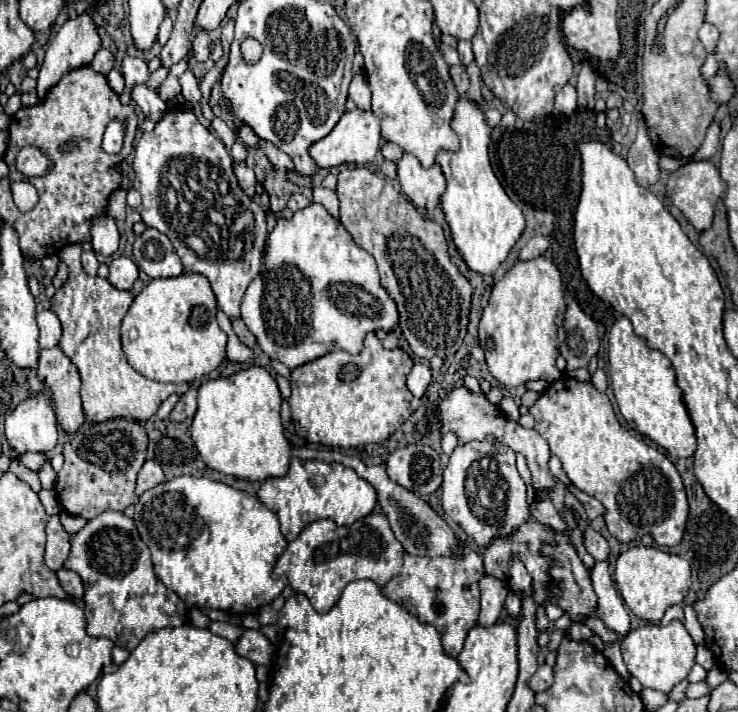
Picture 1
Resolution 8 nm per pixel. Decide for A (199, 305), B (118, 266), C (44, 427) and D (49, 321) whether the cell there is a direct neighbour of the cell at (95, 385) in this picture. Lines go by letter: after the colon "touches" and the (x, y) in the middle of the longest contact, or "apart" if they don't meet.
A: touches (129, 363)
B: touches (115, 286)
C: apart
D: touches (59, 322)

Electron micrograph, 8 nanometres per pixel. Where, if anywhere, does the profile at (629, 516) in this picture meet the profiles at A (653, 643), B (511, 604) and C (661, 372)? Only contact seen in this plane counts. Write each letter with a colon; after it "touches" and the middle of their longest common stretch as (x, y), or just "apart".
A: apart
B: apart
C: touches (635, 433)

